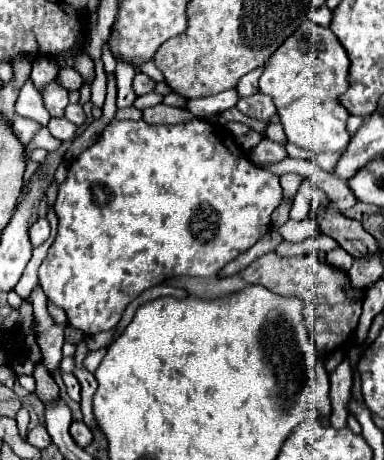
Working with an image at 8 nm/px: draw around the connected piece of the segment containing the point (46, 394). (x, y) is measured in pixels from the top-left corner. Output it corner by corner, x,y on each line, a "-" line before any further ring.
43,360
41,362
35,362
35,372
33,372
33,378
37,382
37,396
41,402
49,404
49,402
57,402
59,400
59,386
55,384
51,372
45,368

